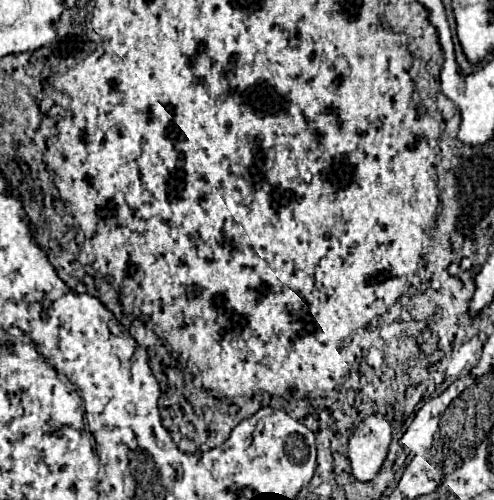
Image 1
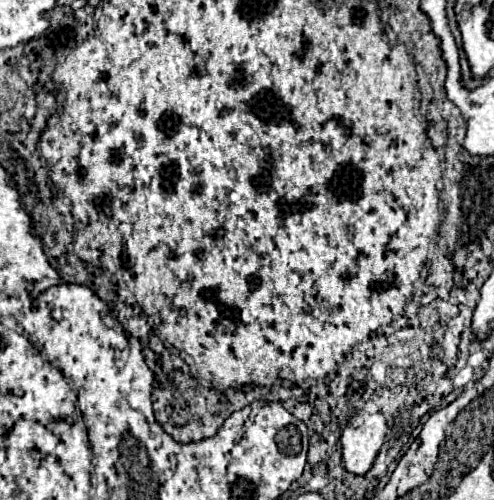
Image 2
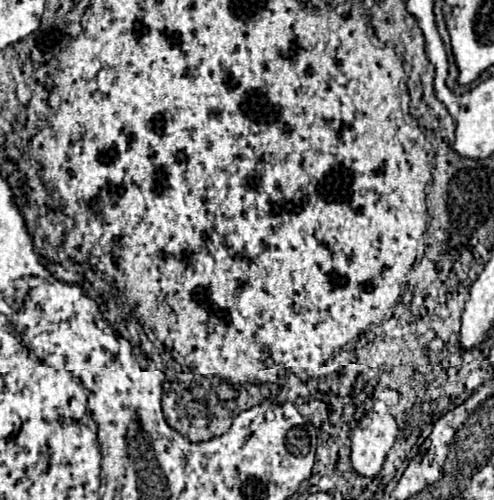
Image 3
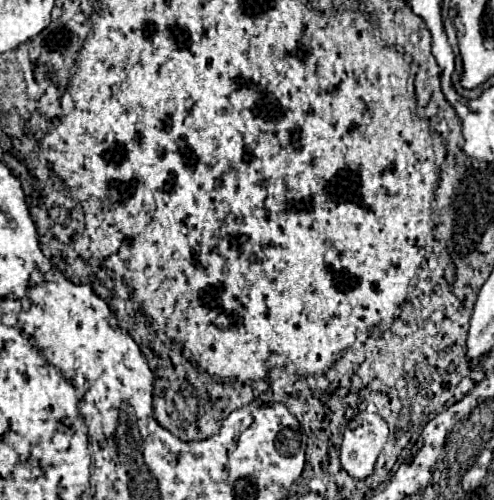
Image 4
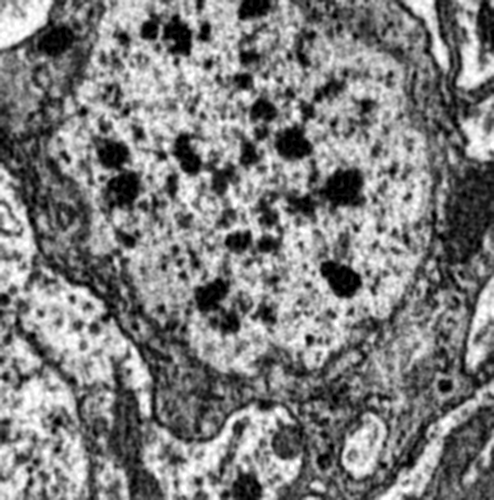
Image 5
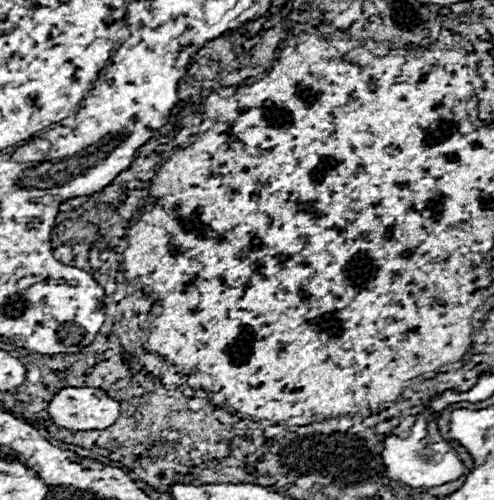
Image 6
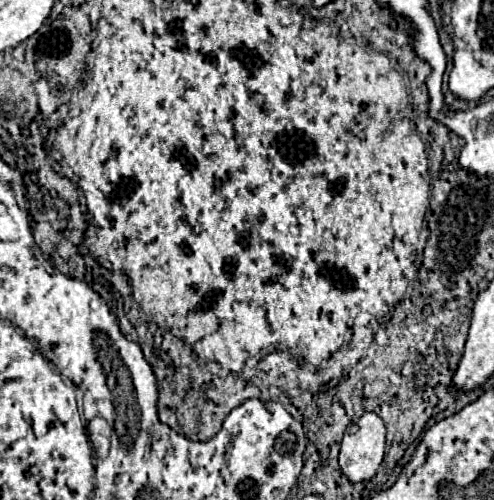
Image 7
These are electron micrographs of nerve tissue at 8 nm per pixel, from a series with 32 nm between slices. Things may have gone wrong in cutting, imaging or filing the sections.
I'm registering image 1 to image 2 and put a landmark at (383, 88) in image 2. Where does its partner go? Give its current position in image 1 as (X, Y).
(376, 79)

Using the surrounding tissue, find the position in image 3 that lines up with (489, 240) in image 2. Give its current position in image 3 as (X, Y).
(480, 240)

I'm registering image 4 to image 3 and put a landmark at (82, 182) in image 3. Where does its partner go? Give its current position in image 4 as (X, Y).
(91, 182)

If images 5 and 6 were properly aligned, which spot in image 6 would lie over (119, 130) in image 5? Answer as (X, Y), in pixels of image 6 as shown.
(334, 97)

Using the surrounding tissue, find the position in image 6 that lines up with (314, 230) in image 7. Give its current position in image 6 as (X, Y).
(282, 310)

